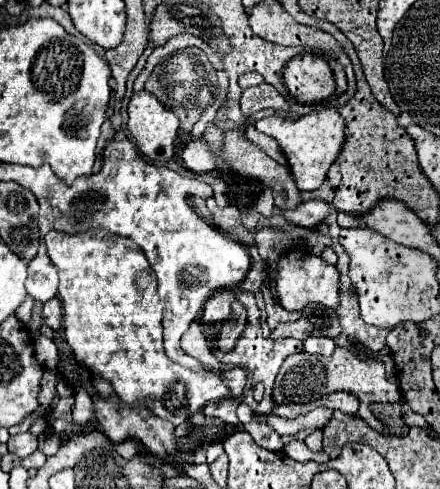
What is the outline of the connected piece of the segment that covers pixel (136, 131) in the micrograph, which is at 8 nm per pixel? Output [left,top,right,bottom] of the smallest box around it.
[128,91,178,163]

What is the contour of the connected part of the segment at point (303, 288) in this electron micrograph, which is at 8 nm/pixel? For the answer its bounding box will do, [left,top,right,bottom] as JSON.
[276,251,340,311]

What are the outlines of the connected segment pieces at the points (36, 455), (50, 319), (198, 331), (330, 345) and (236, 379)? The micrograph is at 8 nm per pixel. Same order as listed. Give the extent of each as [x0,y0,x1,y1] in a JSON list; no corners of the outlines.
[[18,451,44,469],[42,297,62,331],[182,321,224,367],[304,337,336,355],[222,369,246,397]]

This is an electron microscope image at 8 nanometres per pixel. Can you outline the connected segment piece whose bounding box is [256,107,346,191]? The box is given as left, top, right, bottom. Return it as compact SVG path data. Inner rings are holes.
M320 107L310 111L304 117L298 117L298 121L290 121L290 119L282 119L282 117L266 117L260 119L256 123L258 131L264 131L266 135L274 137L282 149L286 149L286 145L292 145L292 151L282 151L288 159L292 177L296 181L296 187L300 191L314 191L318 189L324 179L326 173L330 169L330 165L334 163L334 159L340 153L340 145L344 143L344 129L346 129L346 121L344 117L338 113L338 109L334 107ZM288 137L288 139L286 139ZM292 141L292 143L290 143Z

